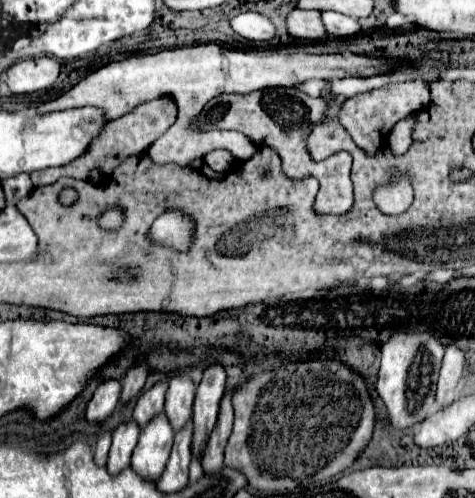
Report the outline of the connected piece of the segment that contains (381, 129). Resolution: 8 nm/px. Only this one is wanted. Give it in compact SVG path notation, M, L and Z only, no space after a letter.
M421 79L405 81L405 83L389 83L389 85L383 85L379 89L349 97L341 105L341 111L339 111L341 119L339 121L349 131L349 135L353 137L353 141L361 149L365 149L367 153L375 153L385 143L385 135L389 135L389 131L393 129L393 125L399 119L403 119L409 113L419 111L419 109L428 104L429 100L429 84L421 81Z

